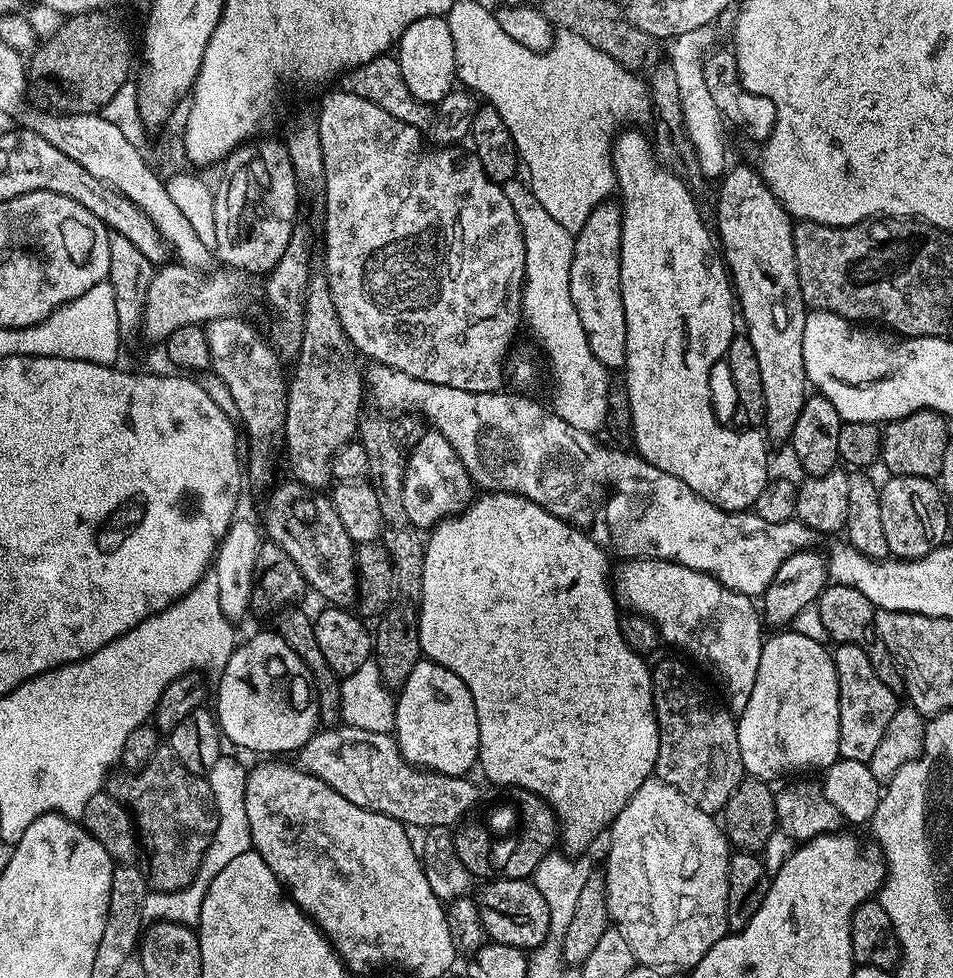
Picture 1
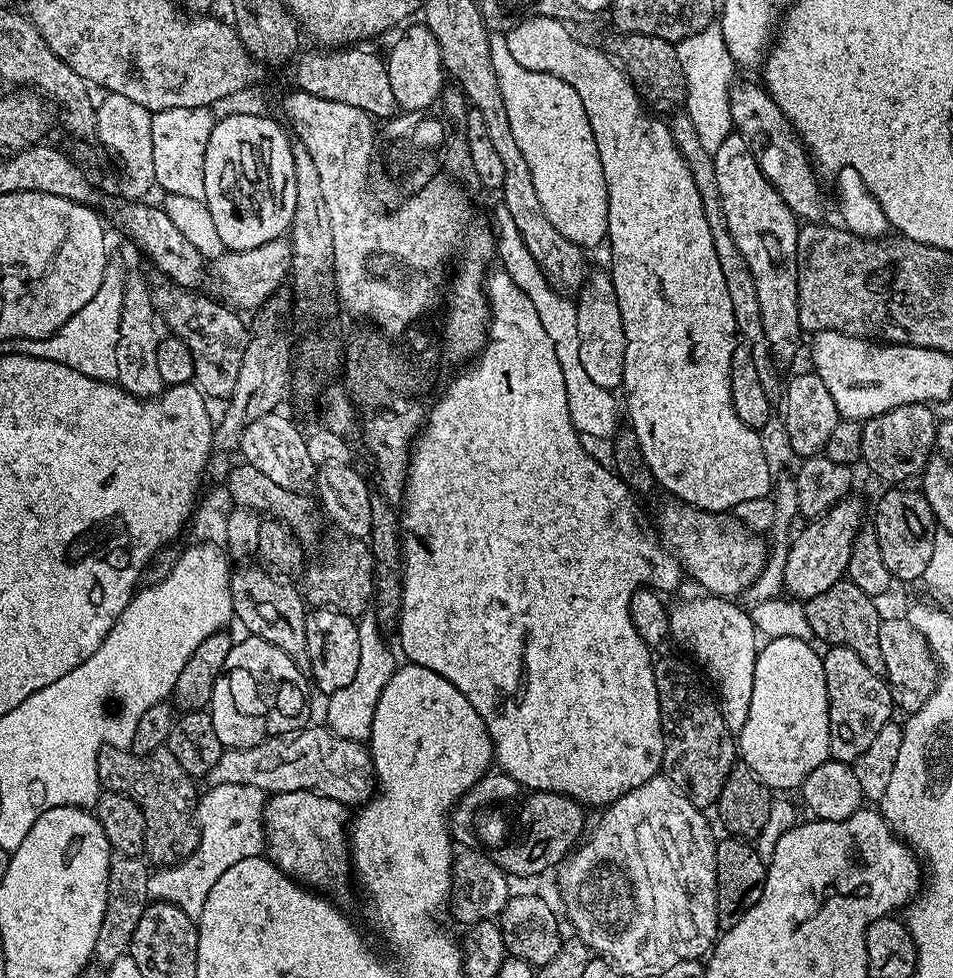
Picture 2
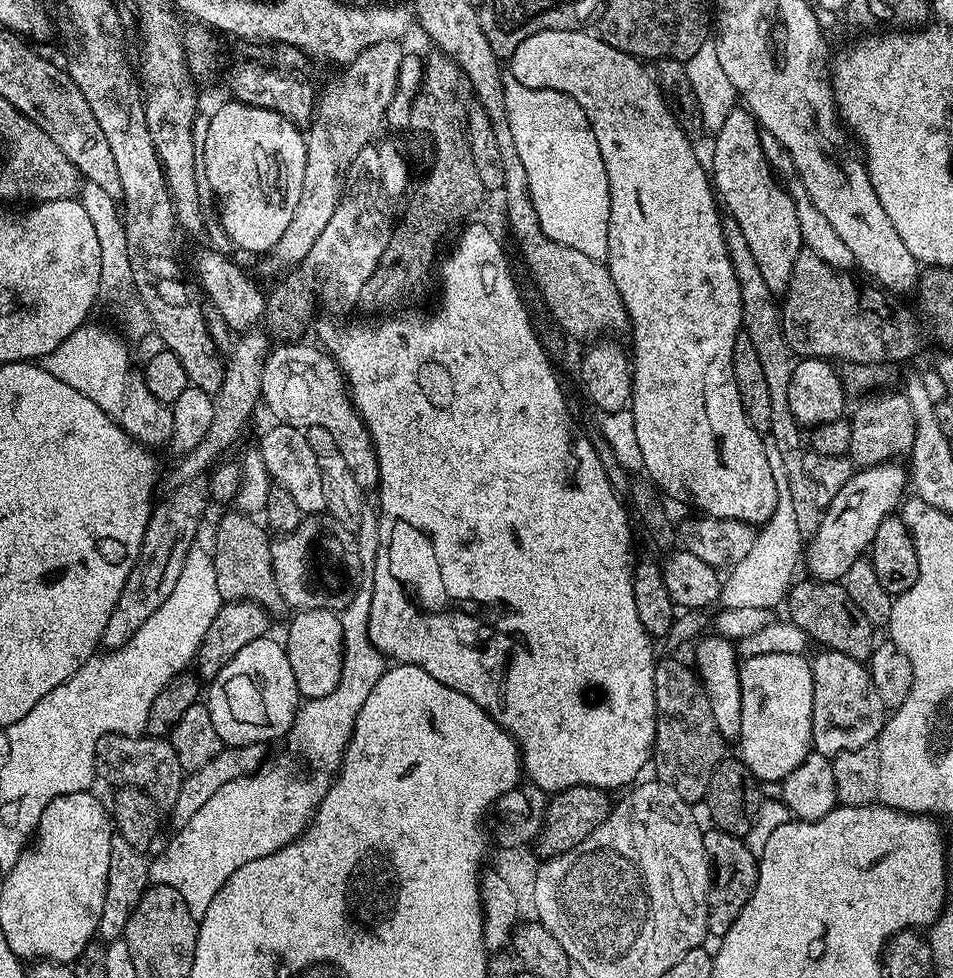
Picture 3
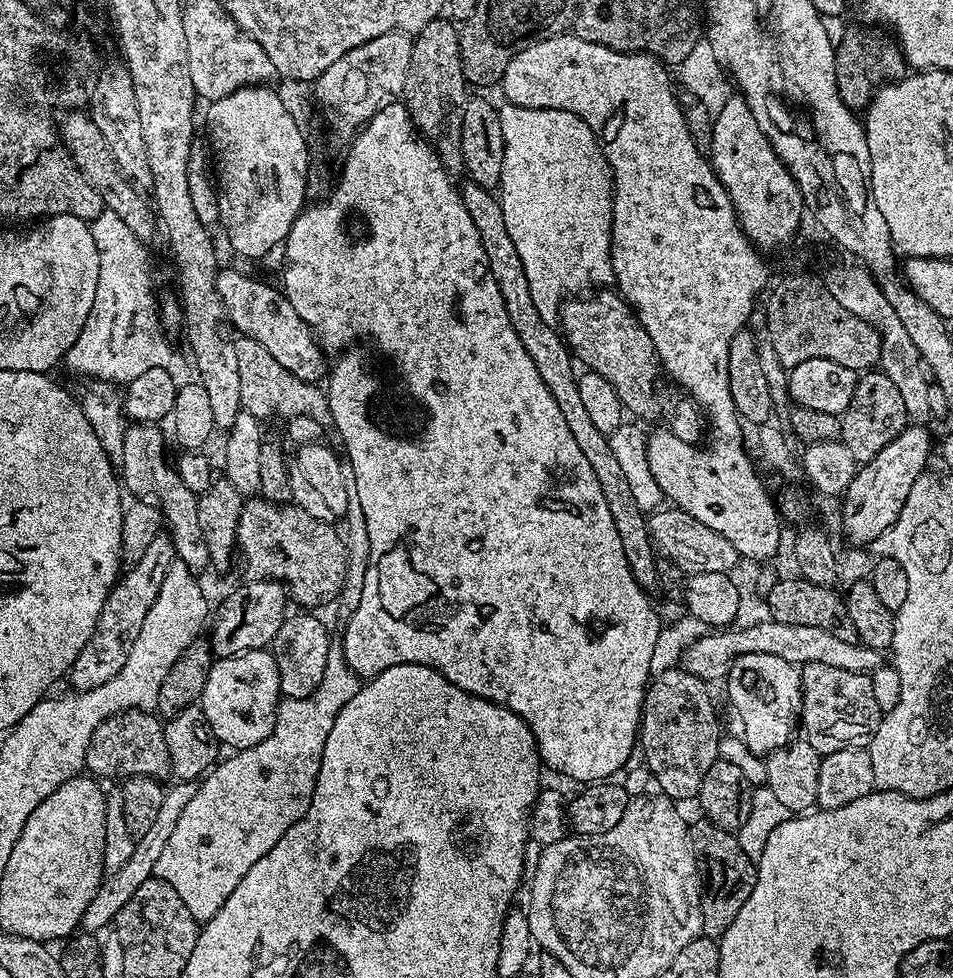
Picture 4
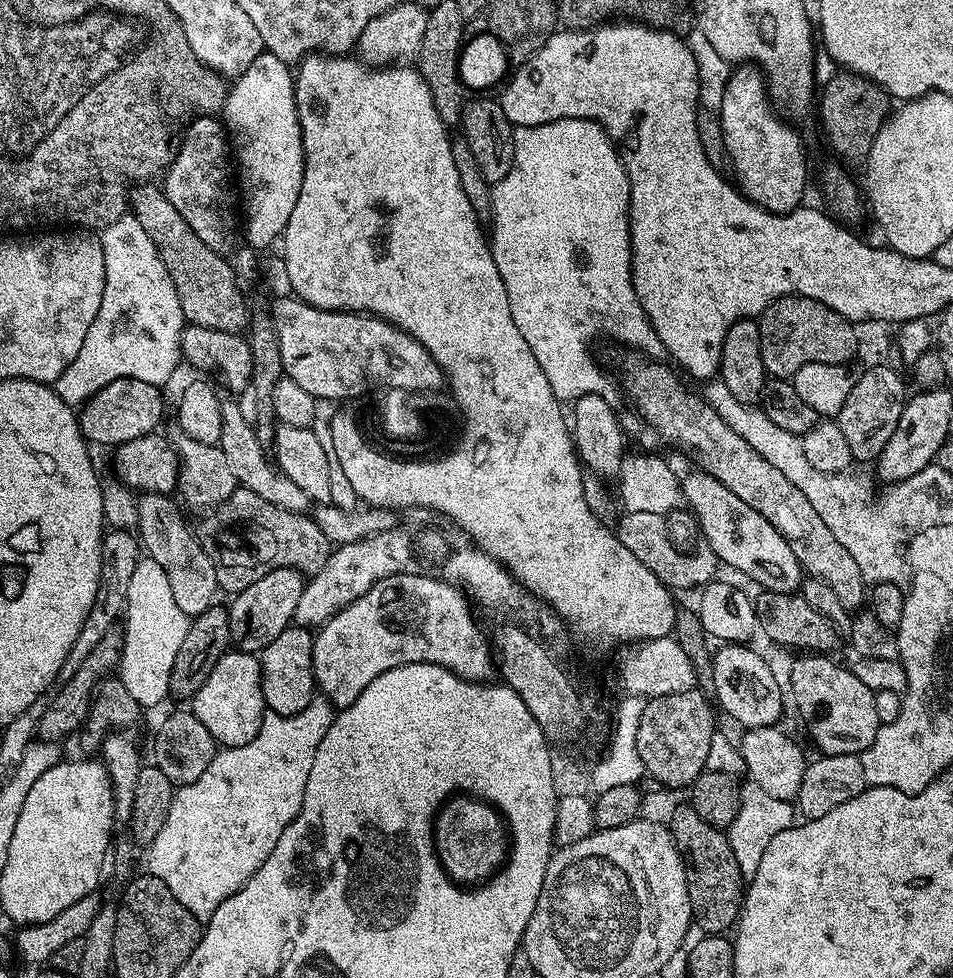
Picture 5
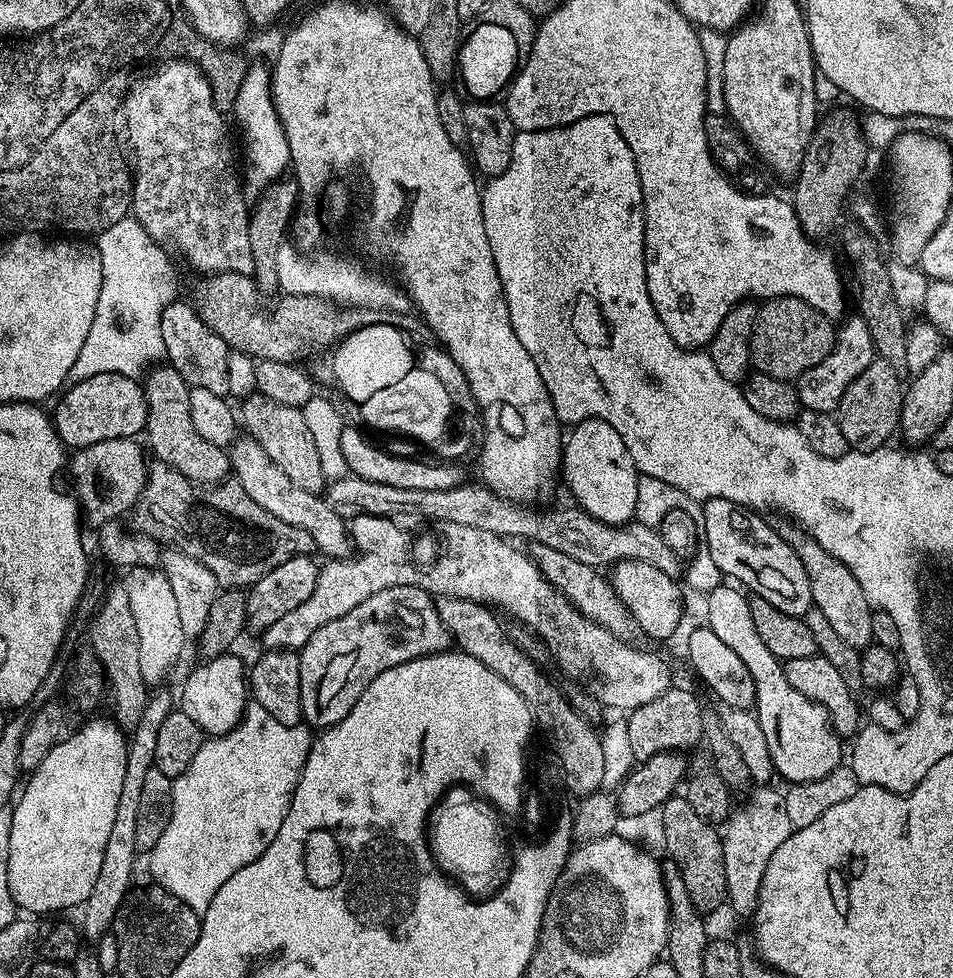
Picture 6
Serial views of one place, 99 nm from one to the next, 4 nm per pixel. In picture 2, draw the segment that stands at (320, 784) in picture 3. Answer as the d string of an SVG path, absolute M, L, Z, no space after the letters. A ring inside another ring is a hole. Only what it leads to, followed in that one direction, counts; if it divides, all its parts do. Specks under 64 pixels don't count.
M365 614L358 620L358 646L360 657L358 658L358 670L353 680L342 690L331 693L328 700L327 727L335 736L341 736L347 740L363 741L372 735L372 723L374 722L374 710L378 706L378 698L382 698L382 690L386 690L386 682L396 672L398 661L392 657L388 644L384 641L385 633L376 622L375 615ZM254 786L209 787L208 793L199 797L196 805L196 820L200 823L200 841L196 852L178 864L159 867L146 882L149 901L161 900L167 904L177 904L191 920L199 921L206 894L214 887L214 882L230 870L242 858L254 858L265 851L264 806L266 794Z

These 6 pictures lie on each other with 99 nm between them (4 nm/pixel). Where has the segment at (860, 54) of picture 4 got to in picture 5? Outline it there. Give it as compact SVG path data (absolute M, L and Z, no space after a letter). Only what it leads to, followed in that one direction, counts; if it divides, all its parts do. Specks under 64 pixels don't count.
M847 70L837 73L837 76L829 78L824 93L822 88L818 96L820 124L824 127L824 136L828 139L829 146L845 160L845 165L863 165L870 154L870 146L874 146L878 130L890 115L890 97L880 85L865 76L858 76Z

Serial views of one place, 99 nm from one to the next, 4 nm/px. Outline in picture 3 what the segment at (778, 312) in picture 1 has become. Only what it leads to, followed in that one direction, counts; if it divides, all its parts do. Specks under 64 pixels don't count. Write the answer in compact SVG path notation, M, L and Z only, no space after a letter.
M733 108L730 118L726 118L714 134L710 179L717 197L722 198L727 215L733 216L742 228L766 286L770 286L772 292L782 294L788 288L794 262L802 250L798 210L794 210L787 187L768 165L760 133L761 129L747 108Z

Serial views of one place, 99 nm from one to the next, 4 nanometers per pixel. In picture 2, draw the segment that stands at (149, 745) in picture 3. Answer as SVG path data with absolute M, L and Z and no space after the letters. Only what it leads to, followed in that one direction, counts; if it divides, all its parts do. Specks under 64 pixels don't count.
M105 746L98 750L96 773L101 789L123 792L142 810L142 818L146 818L144 856L153 865L178 864L193 856L200 841L200 823L196 820L197 781L178 766L178 758L172 752L161 750L139 756L127 748Z

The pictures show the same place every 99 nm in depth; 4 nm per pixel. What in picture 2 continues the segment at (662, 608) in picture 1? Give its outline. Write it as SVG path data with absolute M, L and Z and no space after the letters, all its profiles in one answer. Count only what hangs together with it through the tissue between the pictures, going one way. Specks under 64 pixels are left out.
M711 594L703 597L705 600L688 600L685 604L673 607L668 613L670 626L668 627L671 639L677 640L697 665L704 667L703 675L716 683L715 695L718 697L722 722L726 722L726 730L738 734L742 726L746 726L746 718L750 714L750 697L754 694L754 662L758 651L758 633L752 624L747 611L744 612L731 599Z

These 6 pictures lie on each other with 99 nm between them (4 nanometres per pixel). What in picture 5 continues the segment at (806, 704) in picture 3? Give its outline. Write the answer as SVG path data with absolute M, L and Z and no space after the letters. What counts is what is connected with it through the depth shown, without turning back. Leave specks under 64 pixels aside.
M733 642L715 649L712 657L714 700L719 711L733 716L741 724L741 729L770 728L779 721L776 719L784 708L784 700L786 704L786 692L781 681L780 684L776 681L771 666L748 647L747 643Z

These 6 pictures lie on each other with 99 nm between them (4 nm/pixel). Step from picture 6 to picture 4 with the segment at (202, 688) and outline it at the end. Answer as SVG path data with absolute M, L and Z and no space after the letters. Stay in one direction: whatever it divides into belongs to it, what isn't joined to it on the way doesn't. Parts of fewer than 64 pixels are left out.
M259 648L253 652L217 659L210 670L210 678L206 678L206 690L202 690L198 707L206 714L206 722L210 722L210 730L214 730L221 745L228 747L229 744L232 750L239 750L258 746L258 742L272 736L276 722L276 708L281 699L276 659L273 658L271 651Z

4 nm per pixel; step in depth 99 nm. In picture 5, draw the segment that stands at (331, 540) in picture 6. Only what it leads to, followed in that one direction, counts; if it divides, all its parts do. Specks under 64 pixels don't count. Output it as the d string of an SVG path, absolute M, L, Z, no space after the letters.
M221 399L220 405L222 406L222 434L218 446L222 450L222 454L226 454L237 485L246 490L254 490L254 494L258 494L258 498L266 498L266 502L274 502L274 506L278 506L282 510L307 513L310 501L306 490L301 490L295 482L290 482L290 478L286 478L286 474L281 472L270 459L269 453L268 456L264 453L267 451L265 445L258 442L256 425L246 422L246 418L242 418L242 410L238 410L238 399Z

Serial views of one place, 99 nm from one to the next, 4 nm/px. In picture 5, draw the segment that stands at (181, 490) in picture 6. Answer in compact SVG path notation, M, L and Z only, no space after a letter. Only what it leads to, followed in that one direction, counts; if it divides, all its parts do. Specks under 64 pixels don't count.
M236 487L226 502L227 508L228 516L220 512L224 510L205 515L208 517L198 528L198 535L200 545L216 567L217 585L228 594L246 590L262 574L270 574L270 570L296 568L305 574L322 570L334 551L311 515L282 510L274 502L266 502L266 498L258 498L254 490Z

